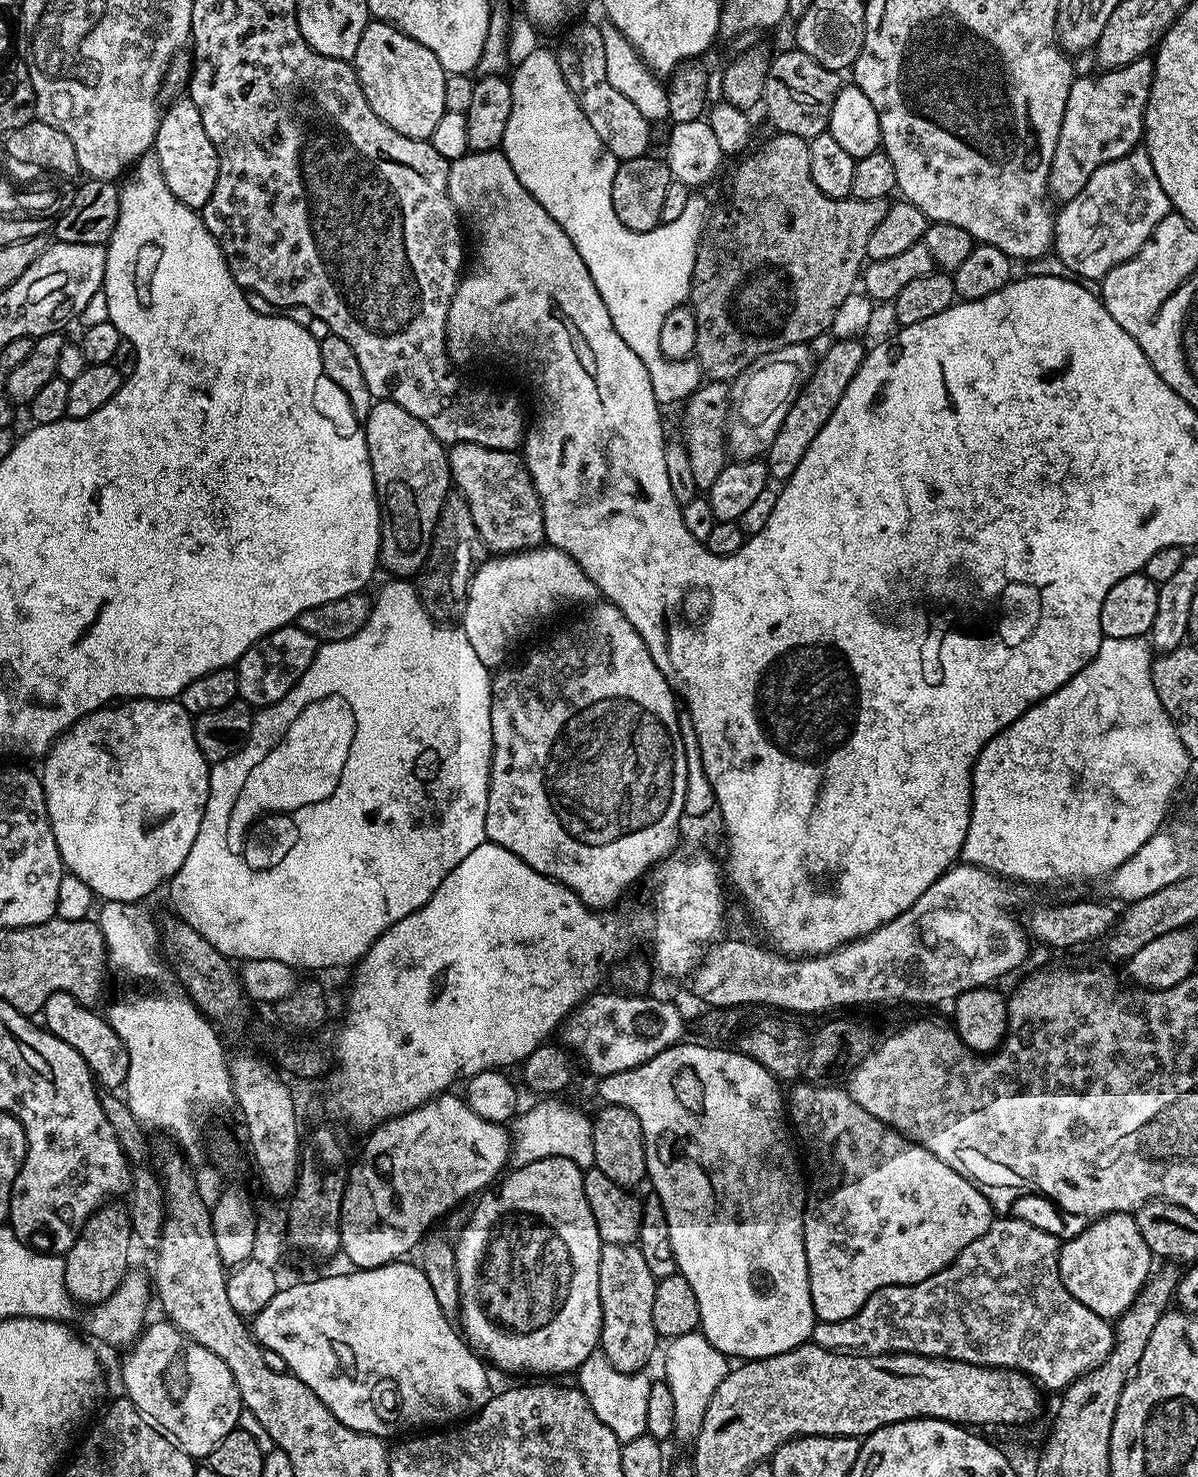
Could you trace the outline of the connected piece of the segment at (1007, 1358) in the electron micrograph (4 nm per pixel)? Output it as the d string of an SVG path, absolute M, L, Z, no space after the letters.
M996 1218L993 1219L990 1230L982 1234L982 1238L974 1238L970 1246L958 1254L958 1258L949 1268L943 1268L938 1274L926 1278L917 1284L899 1284L878 1290L862 1307L850 1318L839 1320L838 1322L819 1321L812 1331L811 1343L829 1348L831 1352L846 1352L849 1354L867 1354L869 1356L881 1356L887 1352L913 1352L919 1356L935 1356L945 1360L961 1360L967 1364L977 1364L987 1368L1015 1368L1018 1372L1031 1377L1041 1384L1043 1389L1063 1391L1085 1372L1092 1372L1110 1354L1113 1344L1116 1341L1115 1329L1113 1325L1103 1316L1100 1316L1088 1307L1082 1305L1068 1293L1066 1286L1060 1277L1060 1267L1058 1258L1060 1257L1061 1241L1055 1236L1051 1236L1046 1230L1038 1230L1030 1222L1019 1218Z

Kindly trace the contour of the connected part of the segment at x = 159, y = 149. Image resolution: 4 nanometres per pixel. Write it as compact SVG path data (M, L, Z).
M187 98L176 100L163 109L158 126L158 134L154 145L154 155L158 158L158 166L162 166L162 178L166 178L166 186L170 186L170 194L191 208L202 210L214 194L214 182L218 178L218 154L214 150L214 142L206 138L206 126L202 126L202 114L198 114L198 106Z

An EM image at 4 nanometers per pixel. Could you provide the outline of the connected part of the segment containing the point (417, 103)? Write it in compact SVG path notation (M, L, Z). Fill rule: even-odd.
M373 19L366 30L362 30L354 67L362 94L366 94L366 102L370 102L370 110L374 110L386 126L398 130L398 134L406 134L406 138L432 138L440 119L446 116L446 73L438 58L434 58L422 42L410 38L386 20Z

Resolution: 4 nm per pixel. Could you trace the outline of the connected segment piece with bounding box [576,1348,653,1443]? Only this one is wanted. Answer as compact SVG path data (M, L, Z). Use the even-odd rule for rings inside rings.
M597 1348L584 1363L579 1365L576 1378L578 1378L577 1387L590 1402L594 1414L597 1414L598 1418L614 1432L621 1443L633 1441L634 1438L647 1433L647 1399L650 1398L650 1386L653 1383L648 1375L616 1370L604 1352Z

